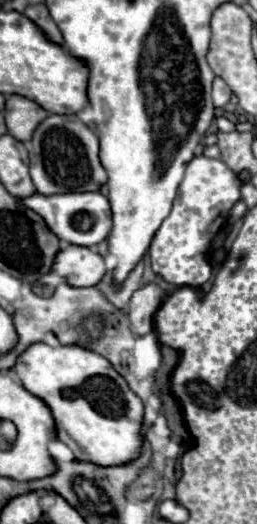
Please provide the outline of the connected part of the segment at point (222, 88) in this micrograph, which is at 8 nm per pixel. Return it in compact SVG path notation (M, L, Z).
M216 76L216 78L214 78L214 86L212 86L212 100L214 100L214 106L222 108L224 104L228 104L230 96L232 96L232 90L228 88L228 84Z

